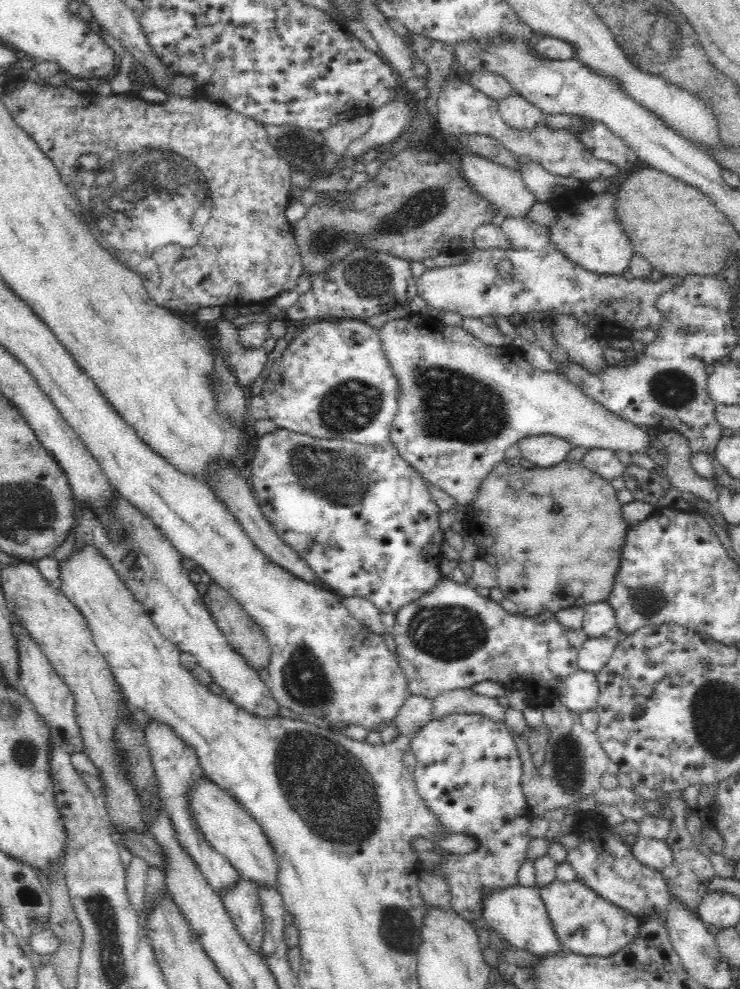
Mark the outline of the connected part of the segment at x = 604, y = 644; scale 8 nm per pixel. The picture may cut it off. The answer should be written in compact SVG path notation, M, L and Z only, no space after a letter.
M605 636L588 637L580 647L577 667L584 672L600 672L608 664L616 645L614 640Z

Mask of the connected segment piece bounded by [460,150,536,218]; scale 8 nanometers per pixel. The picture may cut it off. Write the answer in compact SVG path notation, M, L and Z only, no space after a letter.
M466 150L462 151L461 155L462 158L460 158L460 162L462 162L462 164L460 164L460 168L462 168L462 174L464 174L464 178L473 185L477 194L483 196L493 205L496 205L498 212L504 216L526 218L525 214L536 200L519 175L519 171L496 164L488 158L478 156Z

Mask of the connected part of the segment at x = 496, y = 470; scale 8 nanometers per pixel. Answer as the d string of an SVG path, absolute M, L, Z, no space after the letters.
M504 460L497 462L492 470L480 481L476 498L470 502L470 511L463 518L464 528L472 534L477 548L477 558L485 560L495 571L497 587L503 598L512 600L517 612L524 616L536 616L547 611L556 613L568 606L585 606L595 602L606 601L613 587L615 574L620 570L620 553L629 525L623 519L621 504L616 499L616 490L601 476L582 466L581 461L562 461L551 467L532 467L525 469L522 465L510 465Z

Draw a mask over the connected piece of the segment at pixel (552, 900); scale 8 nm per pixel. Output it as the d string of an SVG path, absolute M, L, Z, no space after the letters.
M554 879L547 885L536 884L536 887L548 911L554 932L561 944L566 945L567 952L607 957L618 952L637 937L640 924L638 916L629 914L626 910L601 898L592 888L577 879L569 882Z

